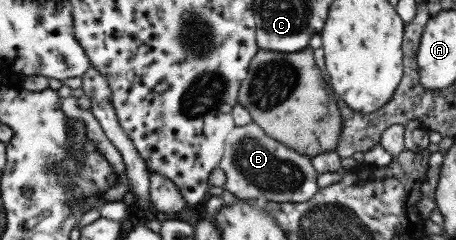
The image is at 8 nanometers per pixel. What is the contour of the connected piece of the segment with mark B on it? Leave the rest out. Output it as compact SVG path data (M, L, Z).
M254 123L234 126L224 141L224 152L218 161L218 167L224 172L224 189L227 189L238 200L268 200L276 203L302 203L308 201L318 188L316 187L317 171L312 167L311 159L288 150L284 145L267 137Z

